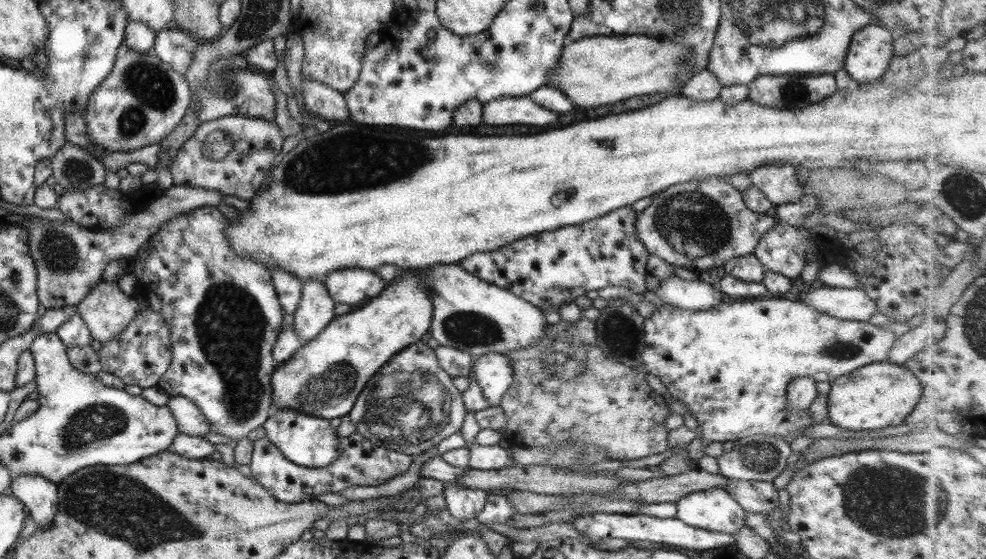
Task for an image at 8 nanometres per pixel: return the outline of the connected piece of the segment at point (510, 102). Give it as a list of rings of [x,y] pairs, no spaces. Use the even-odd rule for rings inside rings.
[[[527,95],[521,97],[499,97],[490,100],[481,108],[482,124],[507,126],[547,126],[557,120],[557,113],[540,108]]]

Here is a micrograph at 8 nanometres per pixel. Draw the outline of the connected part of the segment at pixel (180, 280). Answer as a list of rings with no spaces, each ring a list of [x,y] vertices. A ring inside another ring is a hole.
[[[209,205],[178,214],[176,218],[163,222],[158,230],[150,236],[149,241],[147,240],[149,253],[147,253],[144,268],[140,269],[137,255],[135,255],[131,259],[133,266],[130,272],[136,276],[135,294],[143,295],[148,307],[157,311],[165,319],[165,324],[169,326],[171,360],[167,370],[159,377],[156,385],[169,397],[182,396],[188,398],[203,413],[205,420],[208,422],[208,432],[237,440],[245,438],[247,433],[254,428],[259,428],[275,411],[271,400],[270,375],[274,374],[278,363],[273,360],[271,349],[277,335],[282,331],[280,326],[283,314],[272,285],[269,270],[256,260],[249,260],[246,256],[240,256],[240,254],[235,254],[232,251],[230,244],[228,244],[222,233],[227,223],[228,221],[223,217],[223,214]]]

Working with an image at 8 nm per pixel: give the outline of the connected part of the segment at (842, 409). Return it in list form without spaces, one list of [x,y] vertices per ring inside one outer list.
[[[883,360],[881,362],[872,362],[871,364],[860,366],[843,376],[837,377],[830,382],[829,392],[826,394],[827,403],[827,421],[835,424],[845,430],[877,430],[885,426],[897,426],[905,423],[905,416],[914,409],[919,402],[922,393],[921,383],[915,378],[915,375],[904,365]]]

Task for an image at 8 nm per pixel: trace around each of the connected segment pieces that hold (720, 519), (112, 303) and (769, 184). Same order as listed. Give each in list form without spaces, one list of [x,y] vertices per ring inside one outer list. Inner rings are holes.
[[[721,488],[693,491],[677,499],[675,504],[676,517],[686,526],[733,536],[743,527],[743,520],[747,513],[733,500],[733,497],[727,494],[727,491]]]
[[[101,280],[76,305],[77,314],[97,342],[107,342],[131,323],[138,311],[137,301],[125,296],[115,282]]]
[[[763,165],[748,172],[751,186],[773,205],[771,214],[775,212],[778,204],[794,203],[801,199],[801,196],[808,190],[804,183],[797,181],[793,165]]]

